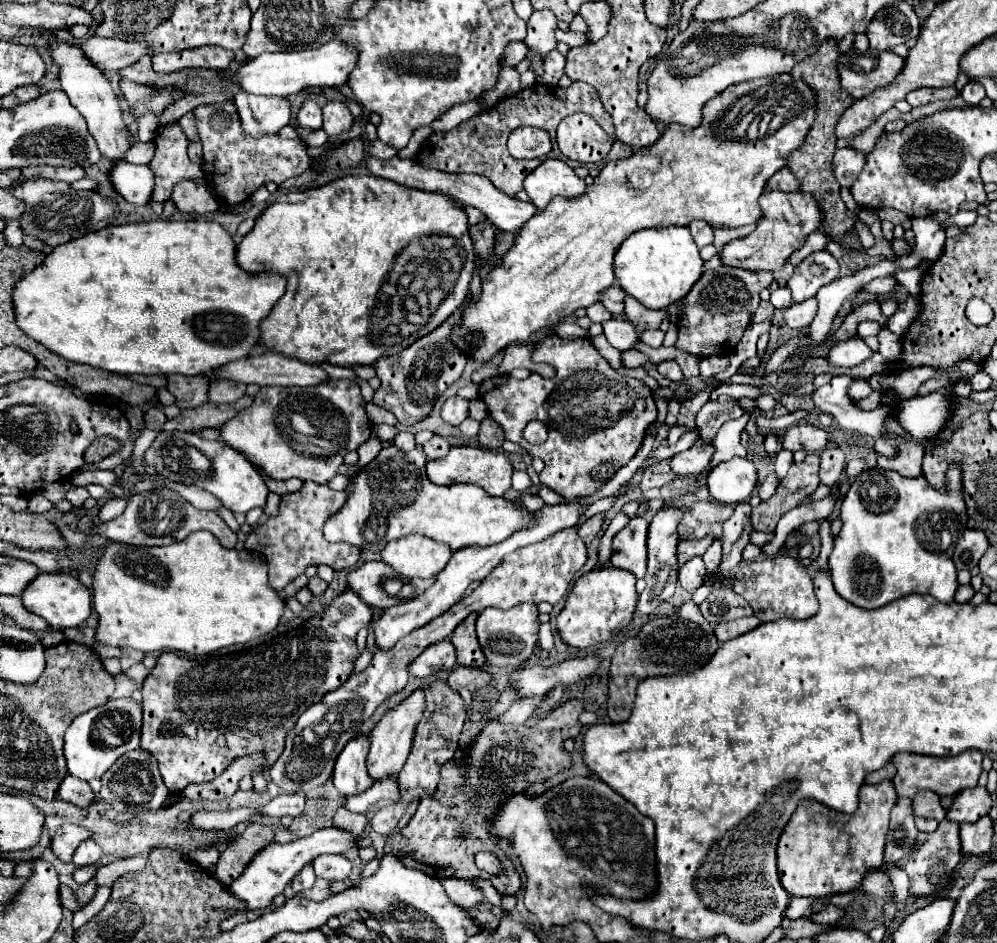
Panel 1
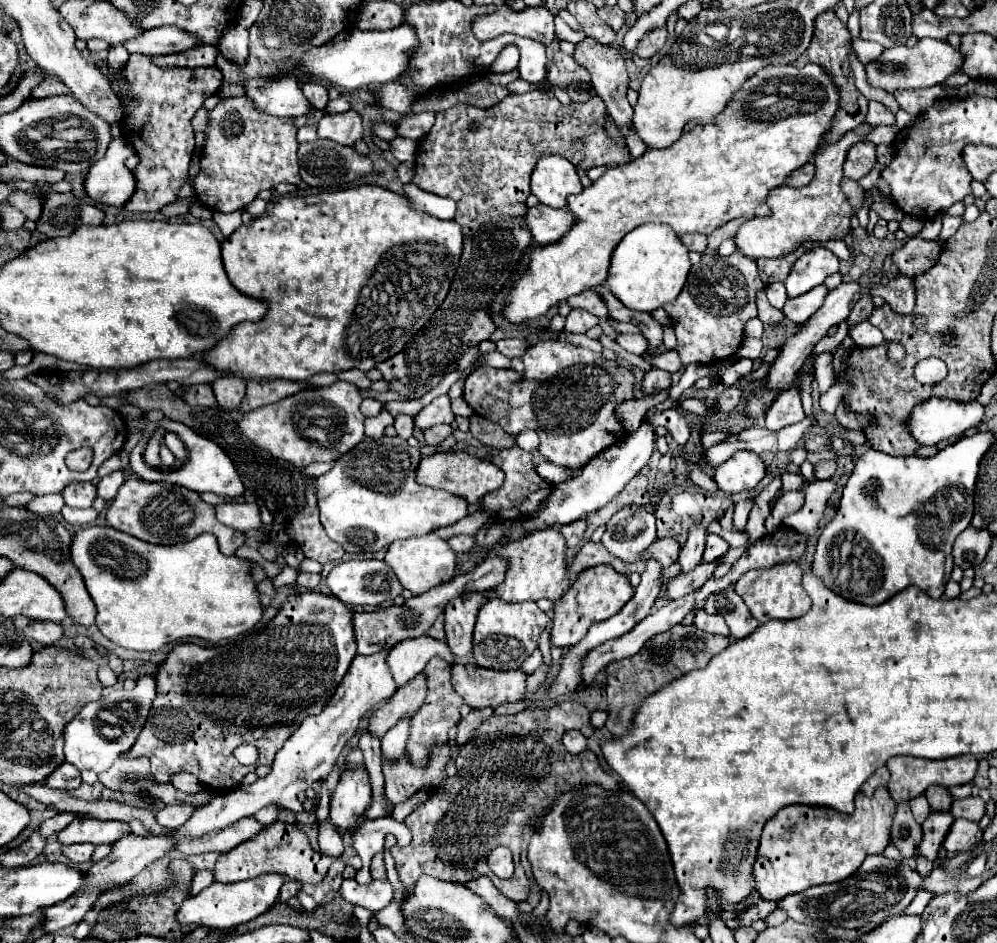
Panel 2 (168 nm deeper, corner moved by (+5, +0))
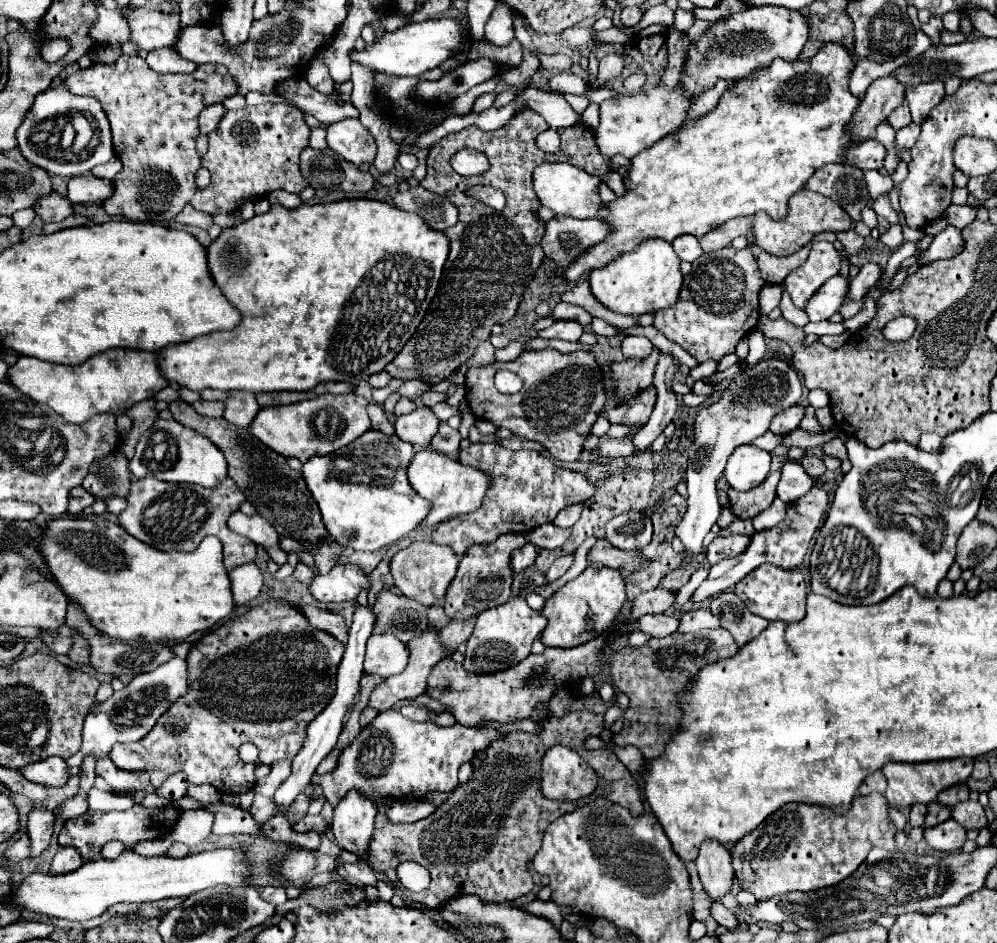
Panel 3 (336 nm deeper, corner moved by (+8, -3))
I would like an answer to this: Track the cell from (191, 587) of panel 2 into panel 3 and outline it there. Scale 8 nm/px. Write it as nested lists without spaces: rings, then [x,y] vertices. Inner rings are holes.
[[[58,518],[58,520],[50,520],[48,526],[44,528],[44,536],[42,536],[38,548],[40,548],[40,556],[44,556],[44,562],[50,568],[50,574],[54,576],[56,584],[62,588],[66,598],[84,610],[84,614],[88,616],[88,620],[94,628],[98,628],[100,632],[104,632],[106,636],[110,636],[114,640],[128,640],[128,642],[134,642],[134,640],[186,640],[188,636],[192,636],[196,632],[212,628],[218,620],[226,618],[236,606],[232,600],[232,592],[230,592],[230,578],[222,564],[222,544],[220,544],[220,540],[216,540],[216,536],[206,536],[194,552],[160,552],[160,550],[136,540],[128,532],[124,532],[124,528],[120,528],[120,524],[116,524],[116,522],[90,520],[90,518]]]

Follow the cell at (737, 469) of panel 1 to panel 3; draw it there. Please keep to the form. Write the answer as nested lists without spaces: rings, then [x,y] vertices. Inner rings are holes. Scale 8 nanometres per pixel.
[[[746,444],[732,452],[724,474],[734,490],[750,490],[762,484],[770,474],[770,460],[770,452]]]

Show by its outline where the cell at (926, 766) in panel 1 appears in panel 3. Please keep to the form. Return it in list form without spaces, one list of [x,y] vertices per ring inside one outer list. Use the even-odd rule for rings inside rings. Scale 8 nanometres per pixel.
[[[954,758],[954,760],[936,760],[936,762],[920,762],[920,764],[902,764],[902,762],[888,762],[882,772],[888,780],[886,788],[886,798],[892,808],[906,810],[912,804],[930,804],[936,800],[936,796],[944,790],[950,788],[952,784],[966,782],[972,772],[972,758]]]

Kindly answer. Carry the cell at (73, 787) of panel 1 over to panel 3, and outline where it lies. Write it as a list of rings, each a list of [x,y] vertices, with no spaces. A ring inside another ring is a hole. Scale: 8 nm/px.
[[[48,756],[48,760],[40,760],[36,764],[28,764],[28,768],[22,768],[20,772],[42,786],[64,786],[68,782],[66,762],[60,760],[60,756]]]

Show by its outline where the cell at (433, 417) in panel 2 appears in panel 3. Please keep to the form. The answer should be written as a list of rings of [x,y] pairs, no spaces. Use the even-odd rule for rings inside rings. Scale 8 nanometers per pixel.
[[[418,406],[414,412],[394,418],[396,436],[400,440],[404,440],[412,446],[420,446],[420,448],[430,446],[430,440],[438,432],[438,424],[440,424],[440,420],[426,406]]]

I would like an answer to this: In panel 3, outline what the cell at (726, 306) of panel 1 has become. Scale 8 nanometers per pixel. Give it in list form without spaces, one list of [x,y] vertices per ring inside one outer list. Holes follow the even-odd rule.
[[[722,248],[718,252],[712,252],[712,254],[702,256],[692,262],[690,274],[684,276],[684,284],[680,290],[678,302],[672,308],[664,308],[660,312],[654,312],[654,328],[658,328],[670,342],[680,344],[698,362],[706,362],[710,358],[718,362],[724,354],[734,352],[736,344],[756,328],[758,318],[760,318],[758,292],[762,286],[764,286],[764,280],[760,276],[756,258],[750,248],[744,248],[744,250]]]

